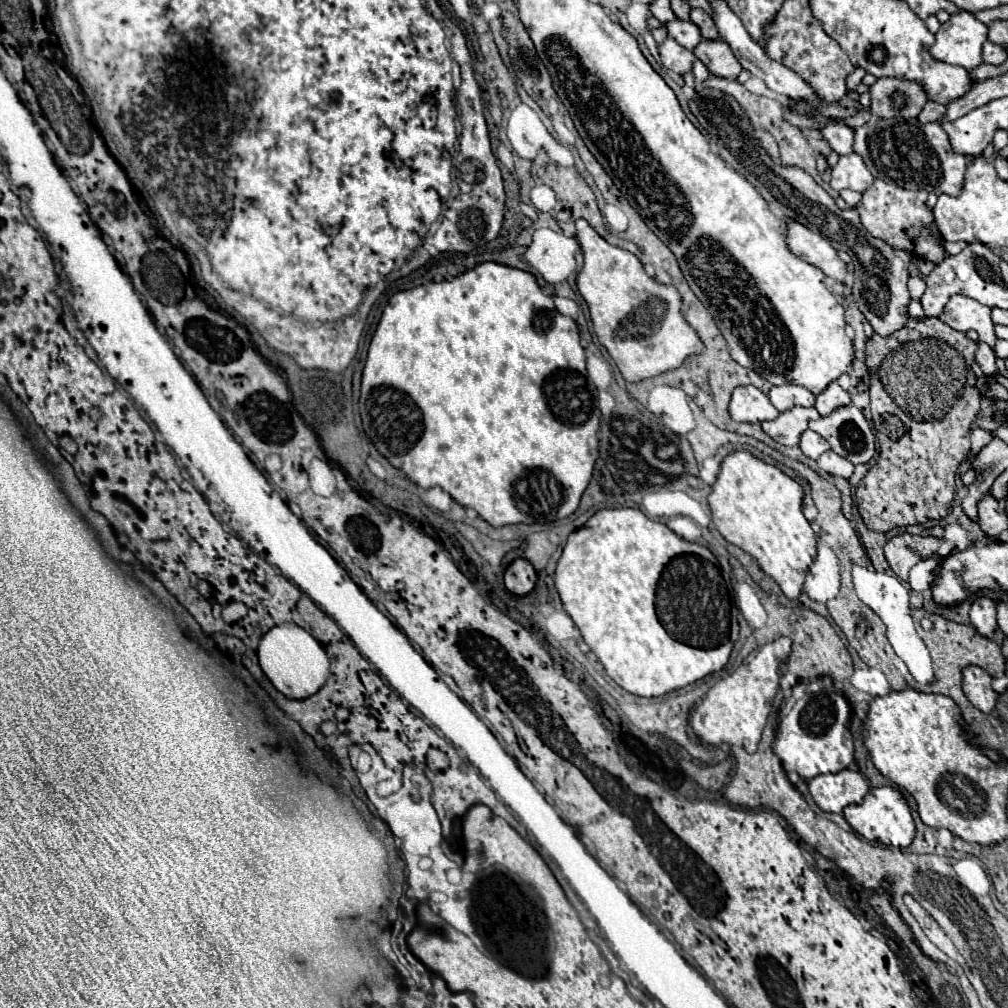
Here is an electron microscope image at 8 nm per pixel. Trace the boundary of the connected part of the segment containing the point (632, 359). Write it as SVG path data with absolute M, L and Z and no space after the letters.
M584 219L576 221L576 239L584 253L584 267L576 279L578 291L588 303L590 319L598 341L606 347L626 381L642 381L656 377L664 371L682 367L684 361L692 355L702 355L702 339L698 339L698 333L690 327L690 323L686 323L682 315L682 295L674 285L658 283L644 271L642 261L634 253L606 243Z

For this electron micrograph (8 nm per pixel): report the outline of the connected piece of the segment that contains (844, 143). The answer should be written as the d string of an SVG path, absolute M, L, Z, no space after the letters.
M834 121L828 123L820 129L822 137L828 141L828 145L838 153L838 155L848 155L852 153L852 141L854 141L854 129L850 129L846 123Z

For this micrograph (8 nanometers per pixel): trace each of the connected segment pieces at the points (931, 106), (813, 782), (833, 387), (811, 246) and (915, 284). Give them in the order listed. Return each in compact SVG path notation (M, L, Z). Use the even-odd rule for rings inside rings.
M928 101L928 103L924 105L924 109L920 111L918 119L920 119L920 123L930 123L930 121L940 121L944 113L946 113L946 107L942 107L942 103L934 103L934 101Z
M844 769L810 779L808 789L822 811L842 813L846 805L860 803L862 797L870 791L870 785L858 771Z
M836 381L830 383L818 397L816 397L816 409L820 415L830 415L830 411L850 405L850 395L848 391L844 391Z
M788 221L788 247L794 255L818 267L826 277L832 277L842 285L846 283L846 263L820 233L814 233L796 221Z
M910 277L910 279L908 279L908 289L910 289L912 299L920 301L920 297L922 297L924 291L926 291L926 283L924 283L922 279L914 279L914 277Z

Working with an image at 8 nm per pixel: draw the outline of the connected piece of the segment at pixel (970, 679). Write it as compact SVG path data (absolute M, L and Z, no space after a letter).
M966 667L966 671L962 671L962 689L968 697L968 701L980 709L980 711L994 711L998 693L992 689L992 677L982 671L982 667Z

